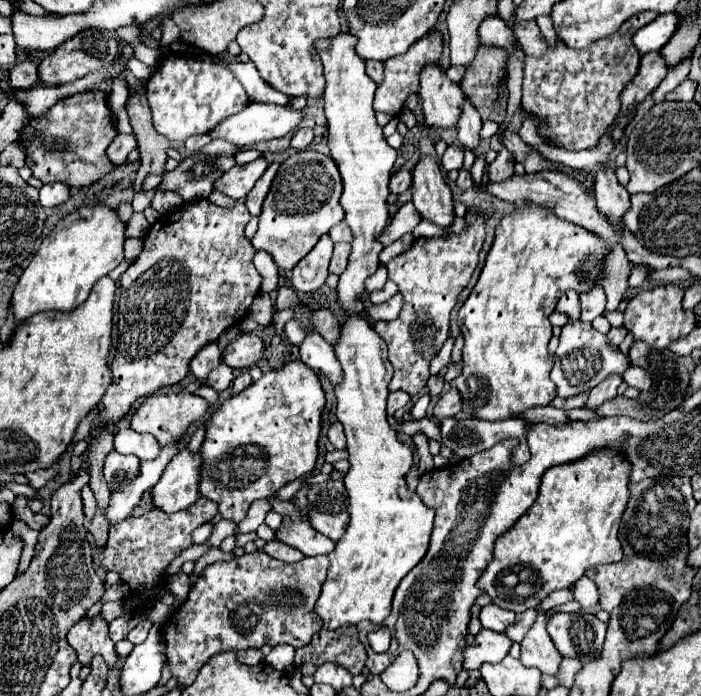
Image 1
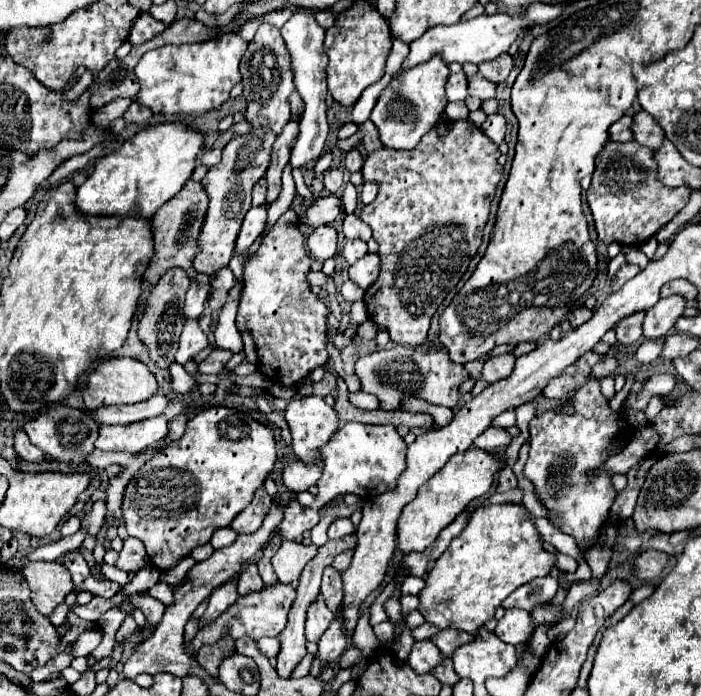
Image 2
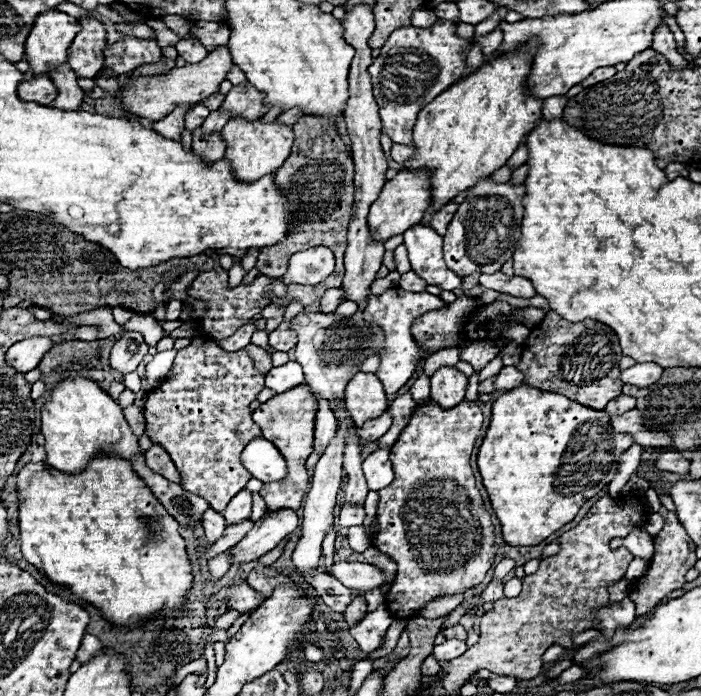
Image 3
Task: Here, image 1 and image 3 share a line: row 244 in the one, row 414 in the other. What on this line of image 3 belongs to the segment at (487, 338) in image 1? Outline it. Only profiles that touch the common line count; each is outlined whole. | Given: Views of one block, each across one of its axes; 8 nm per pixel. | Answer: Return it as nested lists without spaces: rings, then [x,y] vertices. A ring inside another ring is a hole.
[[[518,386],[492,402],[492,420],[478,450],[478,470],[492,508],[500,520],[502,540],[510,546],[536,546],[564,524],[572,522],[582,504],[604,490],[618,472],[620,456],[632,446],[630,434],[612,430],[610,416],[588,410],[556,392]]]

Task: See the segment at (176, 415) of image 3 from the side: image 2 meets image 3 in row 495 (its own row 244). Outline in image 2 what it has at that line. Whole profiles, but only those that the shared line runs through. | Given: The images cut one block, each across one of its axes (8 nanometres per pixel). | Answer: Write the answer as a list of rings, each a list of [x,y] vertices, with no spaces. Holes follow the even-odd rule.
[[[252,128],[248,134],[230,140],[222,152],[222,160],[208,170],[202,180],[202,186],[208,194],[208,214],[204,226],[196,240],[198,254],[192,260],[196,272],[216,274],[220,268],[226,268],[230,258],[236,254],[236,234],[240,232],[242,220],[252,206],[252,186],[258,178],[264,176],[270,162],[270,148],[276,140],[276,134],[266,128]]]

